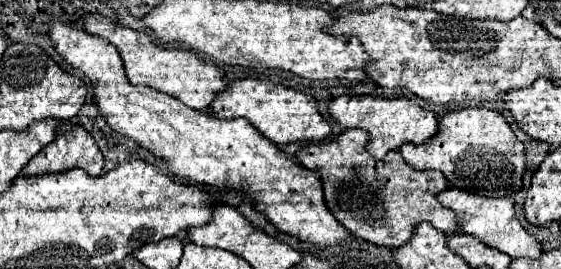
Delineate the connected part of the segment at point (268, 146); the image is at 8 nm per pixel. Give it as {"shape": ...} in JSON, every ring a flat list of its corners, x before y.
{"shape":[[50,21,48,37,54,43,54,51,92,81,94,105,106,123,156,157,166,159,176,177,214,187,246,189,256,201,256,209,270,223,318,247,330,247,352,237,334,215,330,215,324,203,320,175,292,161,272,141,260,135,248,119,218,119,190,109,158,89,144,85,132,87,118,51,106,39,86,33,84,27,72,21]]}

